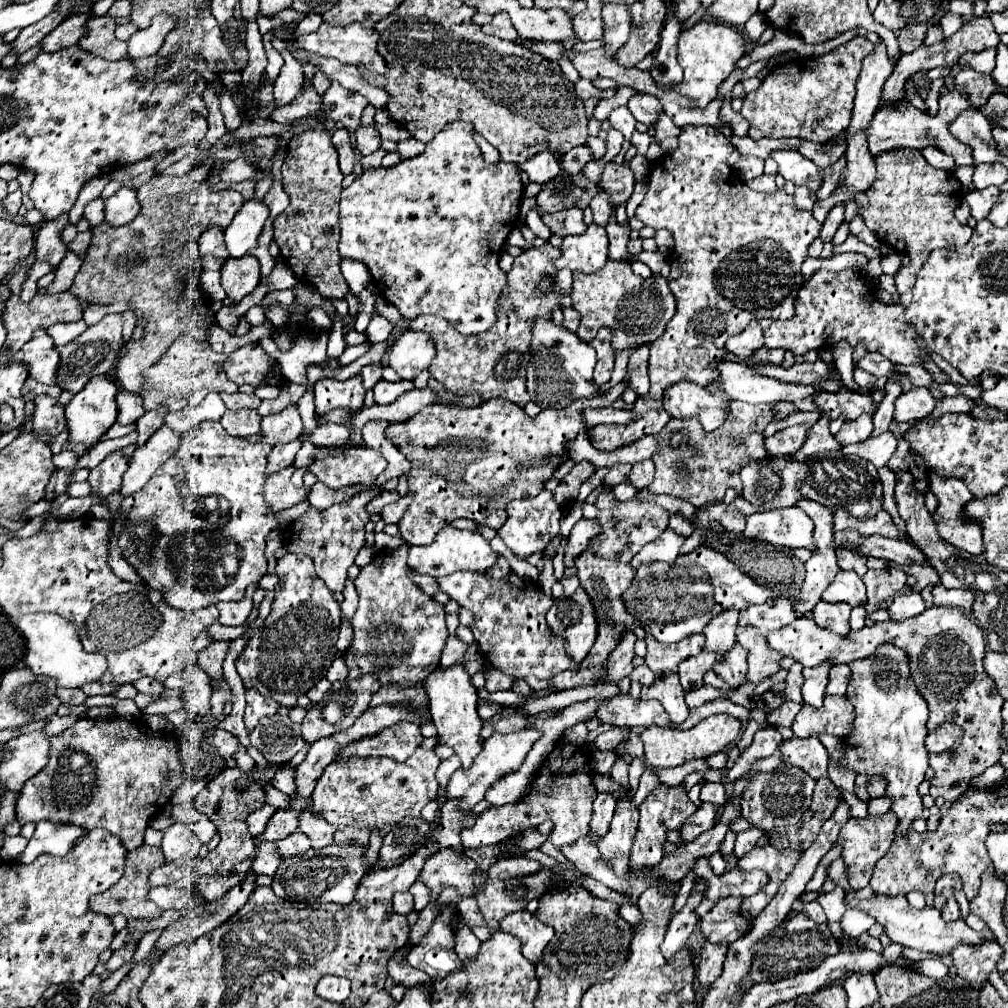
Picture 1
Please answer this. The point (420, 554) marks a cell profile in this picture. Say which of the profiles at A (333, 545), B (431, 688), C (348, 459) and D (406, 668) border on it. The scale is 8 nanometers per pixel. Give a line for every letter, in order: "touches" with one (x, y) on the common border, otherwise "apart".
A: apart
B: apart
C: apart
D: touches (407, 557)

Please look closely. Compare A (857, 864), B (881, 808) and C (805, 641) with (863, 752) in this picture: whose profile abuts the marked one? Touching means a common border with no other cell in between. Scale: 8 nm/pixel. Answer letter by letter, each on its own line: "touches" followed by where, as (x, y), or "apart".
A: touches (896, 816)
B: touches (890, 799)
C: touches (910, 673)

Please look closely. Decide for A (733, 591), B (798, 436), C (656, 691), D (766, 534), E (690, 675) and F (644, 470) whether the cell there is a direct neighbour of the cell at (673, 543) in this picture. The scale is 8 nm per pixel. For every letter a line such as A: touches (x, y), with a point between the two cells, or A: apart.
A: touches (657, 562)
B: apart
C: apart
D: apart
E: apart
F: apart

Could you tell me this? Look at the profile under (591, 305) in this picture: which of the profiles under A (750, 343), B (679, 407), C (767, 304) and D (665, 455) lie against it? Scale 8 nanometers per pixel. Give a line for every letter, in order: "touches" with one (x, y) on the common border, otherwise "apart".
A: apart
B: apart
C: touches (672, 316)
D: apart

